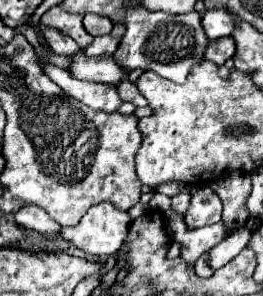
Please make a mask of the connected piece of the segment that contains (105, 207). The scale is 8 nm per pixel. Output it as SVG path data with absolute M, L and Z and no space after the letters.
M102 201L94 205L78 225L64 227L60 237L72 241L88 255L110 257L122 247L130 221L132 217L128 215L128 211L114 207L110 201Z

